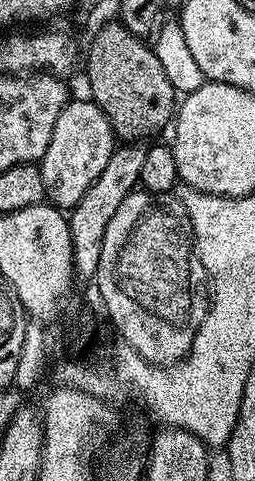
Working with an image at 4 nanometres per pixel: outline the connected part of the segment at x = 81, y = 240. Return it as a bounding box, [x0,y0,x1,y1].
[69,142,148,279]

